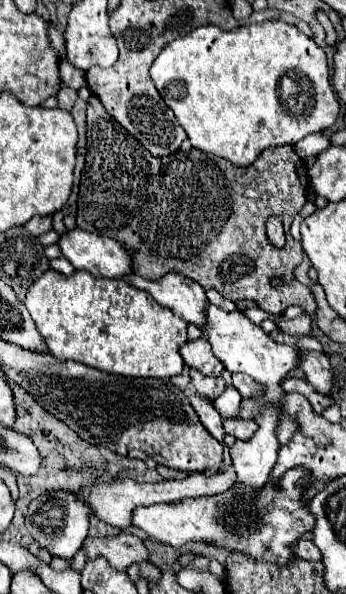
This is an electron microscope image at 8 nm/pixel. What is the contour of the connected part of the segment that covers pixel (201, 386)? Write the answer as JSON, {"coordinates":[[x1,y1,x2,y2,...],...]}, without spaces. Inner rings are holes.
{"coordinates":[[190,369,190,383,200,395,204,395,208,399,216,399,226,387,226,383,220,375,218,377,206,377,206,375,198,373,196,369]]}

